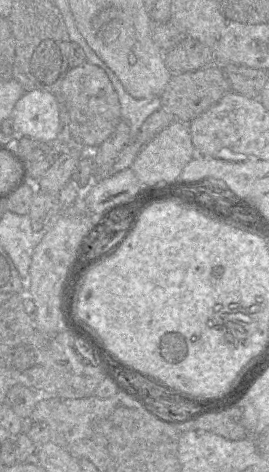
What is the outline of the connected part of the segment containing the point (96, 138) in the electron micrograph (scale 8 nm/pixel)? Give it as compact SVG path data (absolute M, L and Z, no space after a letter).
M85 62L69 70L62 82L61 93L69 113L74 145L87 151L97 148L108 139L122 120L117 93L109 77L99 66Z

